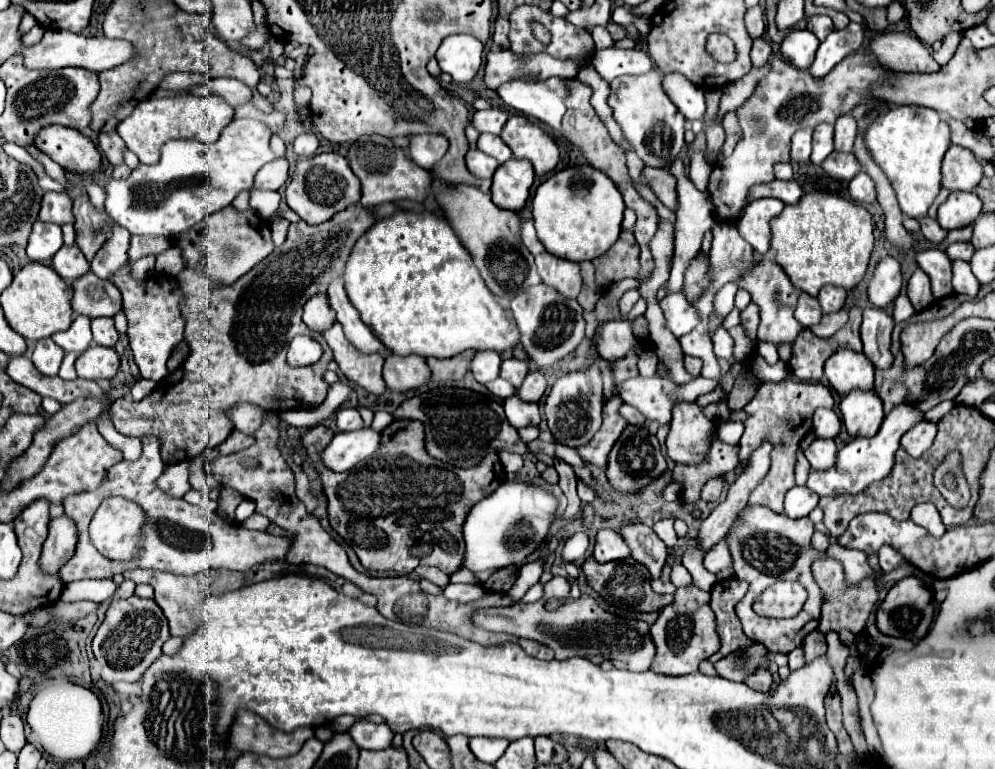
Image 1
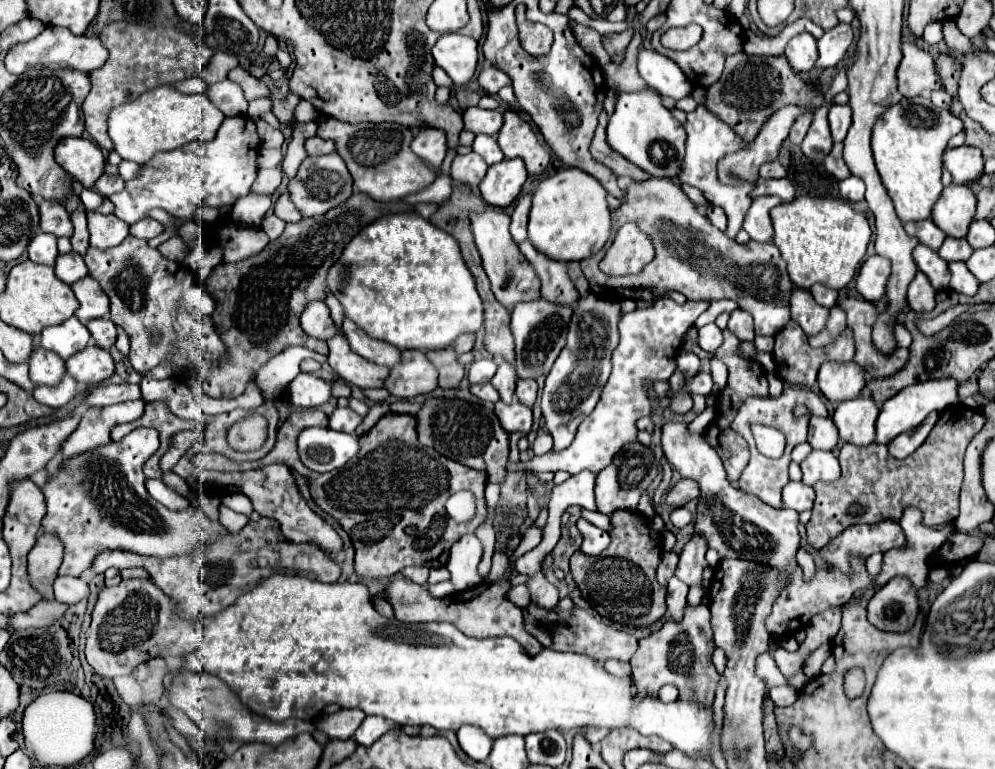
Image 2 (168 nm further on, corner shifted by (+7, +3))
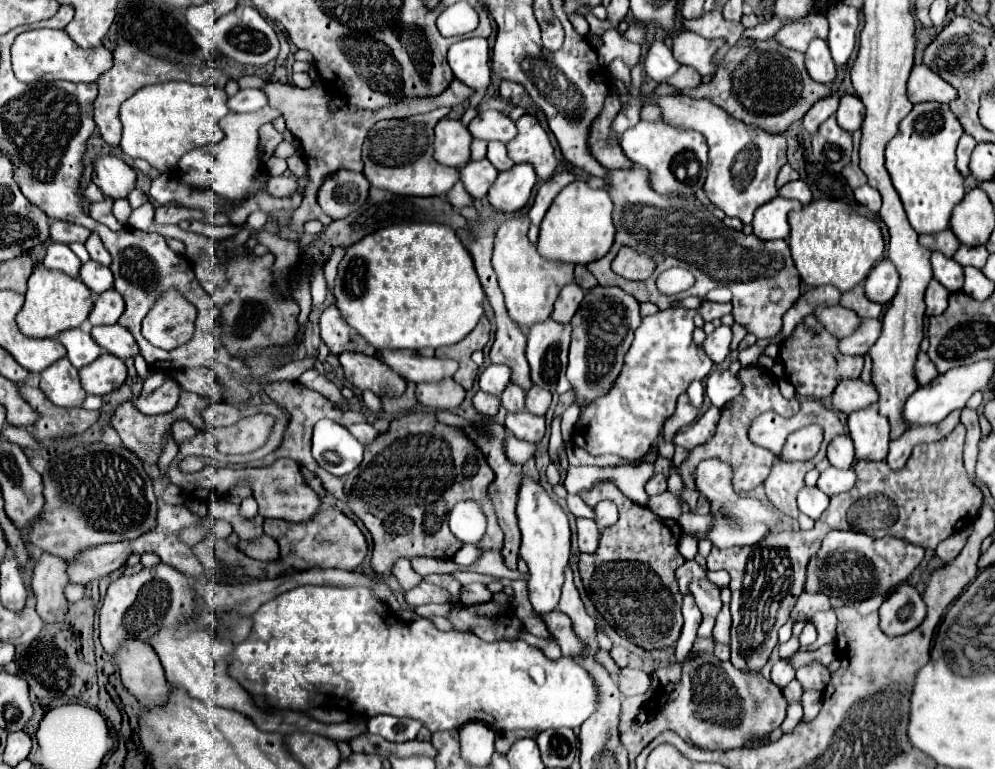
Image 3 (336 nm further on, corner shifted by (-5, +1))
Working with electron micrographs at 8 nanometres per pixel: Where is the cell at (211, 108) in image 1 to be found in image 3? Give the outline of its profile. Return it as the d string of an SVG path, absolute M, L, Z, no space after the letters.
M170 81L170 83L158 83L158 85L148 85L142 87L138 93L134 93L130 99L126 99L120 107L120 119L124 125L120 149L132 157L132 159L144 159L152 167L156 167L160 173L168 173L168 169L176 169L180 157L194 147L204 147L208 143L218 143L224 137L224 131L220 129L220 119L230 111L228 105L228 95L220 87L202 87L202 85L192 85L184 81Z

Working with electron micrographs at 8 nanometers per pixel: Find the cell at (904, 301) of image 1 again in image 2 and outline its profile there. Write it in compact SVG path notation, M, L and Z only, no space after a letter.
M893 323L892 331L899 347L908 348L912 343L912 336L910 332L900 323Z

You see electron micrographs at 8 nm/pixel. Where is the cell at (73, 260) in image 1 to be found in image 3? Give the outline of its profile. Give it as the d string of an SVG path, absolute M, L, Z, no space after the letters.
M96 261L84 263L84 265L80 267L78 279L80 279L94 295L100 295L100 293L112 289L112 281L114 281L112 271L110 271L108 267L104 267L104 265L96 263Z

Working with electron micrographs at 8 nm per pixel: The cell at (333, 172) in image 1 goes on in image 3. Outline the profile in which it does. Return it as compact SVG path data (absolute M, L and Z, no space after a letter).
M338 171L322 183L318 191L318 203L322 211L332 219L344 219L348 213L360 209L368 199L368 179L356 171Z

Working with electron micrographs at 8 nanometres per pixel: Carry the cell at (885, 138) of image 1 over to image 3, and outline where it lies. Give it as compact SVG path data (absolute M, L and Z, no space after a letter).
M918 103L886 147L886 169L916 233L940 233L948 229L952 209L966 193L964 177L956 169L956 143L962 133L964 129L948 105Z

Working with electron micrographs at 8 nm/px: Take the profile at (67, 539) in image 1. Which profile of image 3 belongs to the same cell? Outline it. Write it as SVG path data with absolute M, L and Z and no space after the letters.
M44 553L34 567L32 593L36 597L36 613L46 625L62 621L68 609L64 597L64 587L68 585L66 567L64 559L50 553Z

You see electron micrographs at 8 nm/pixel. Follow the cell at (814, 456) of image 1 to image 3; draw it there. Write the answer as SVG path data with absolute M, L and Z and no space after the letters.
M828 467L826 471L820 473L818 479L818 489L824 491L828 497L846 493L848 489L852 489L852 485L856 483L856 473L854 469L836 469L836 467Z

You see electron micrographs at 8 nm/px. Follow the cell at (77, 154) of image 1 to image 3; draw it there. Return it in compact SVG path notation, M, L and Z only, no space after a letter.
M104 155L94 161L92 181L112 199L126 199L136 187L136 171L114 155Z

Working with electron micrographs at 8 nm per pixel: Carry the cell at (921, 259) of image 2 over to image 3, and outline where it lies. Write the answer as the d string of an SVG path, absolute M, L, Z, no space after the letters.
M932 253L932 271L934 271L934 279L940 281L948 291L960 291L962 283L964 283L964 275L962 275L962 267L954 261L944 257L942 253Z

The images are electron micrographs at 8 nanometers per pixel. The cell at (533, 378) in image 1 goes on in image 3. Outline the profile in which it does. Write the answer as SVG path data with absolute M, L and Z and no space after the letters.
M534 385L526 393L526 409L532 415L544 415L548 411L548 407L550 407L550 401L552 401L552 395L546 389L538 387L538 385Z

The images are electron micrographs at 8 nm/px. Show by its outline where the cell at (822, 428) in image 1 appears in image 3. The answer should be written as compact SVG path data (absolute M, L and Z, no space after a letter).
M840 435L828 445L828 461L838 469L850 469L854 463L854 447L848 435Z

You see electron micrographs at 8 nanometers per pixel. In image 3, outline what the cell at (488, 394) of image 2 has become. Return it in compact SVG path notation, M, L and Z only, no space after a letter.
M478 391L478 393L474 395L472 403L474 403L474 409L476 409L478 413L488 415L488 417L494 417L494 415L498 413L498 409L500 409L500 399L498 399L498 397L492 397L492 395L488 395L488 393L482 393L482 391Z

